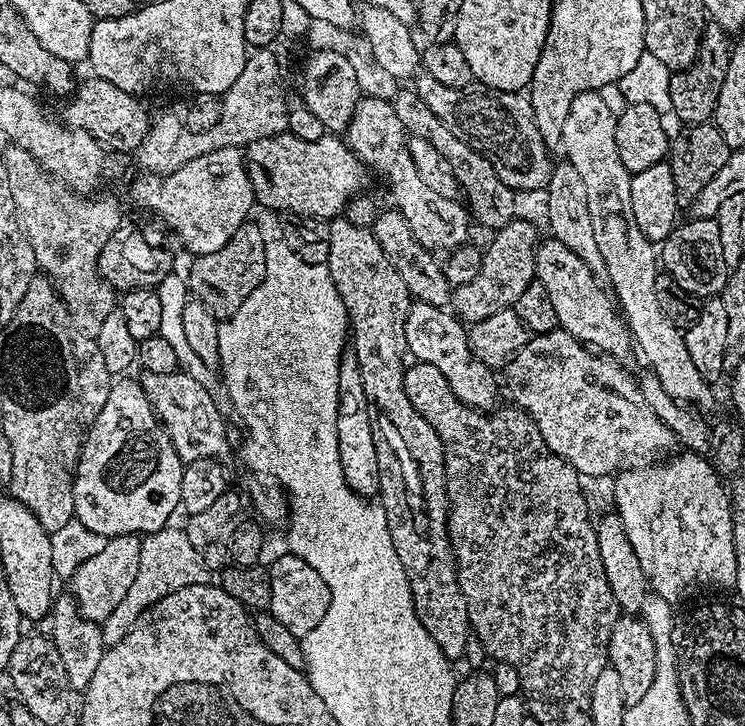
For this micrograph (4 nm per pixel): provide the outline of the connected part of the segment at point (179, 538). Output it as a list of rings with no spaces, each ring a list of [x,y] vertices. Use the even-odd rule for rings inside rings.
[[[165,526],[159,532],[153,532],[143,537],[140,545],[140,561],[138,562],[138,575],[134,578],[130,590],[126,590],[126,598],[122,598],[118,614],[119,621],[106,618],[102,621],[102,631],[105,645],[117,644],[124,634],[136,625],[136,619],[152,604],[158,602],[166,594],[174,590],[182,590],[182,586],[191,584],[206,584],[210,580],[210,570],[198,558],[194,546],[190,546],[187,531],[180,532],[173,526]]]

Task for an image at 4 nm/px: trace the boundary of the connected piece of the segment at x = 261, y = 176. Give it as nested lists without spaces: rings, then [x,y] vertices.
[[[285,130],[278,136],[251,141],[247,146],[253,197],[273,208],[276,214],[293,212],[331,221],[343,213],[340,211],[347,206],[348,199],[358,195],[370,177],[369,169],[357,160],[347,143],[332,134],[325,134],[318,142],[302,142],[302,138],[294,138]]]

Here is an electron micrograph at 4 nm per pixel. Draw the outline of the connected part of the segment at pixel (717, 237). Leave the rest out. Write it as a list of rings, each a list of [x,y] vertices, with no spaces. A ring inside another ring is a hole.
[[[685,219],[686,222],[677,223],[672,233],[659,245],[658,260],[663,271],[671,277],[684,292],[695,298],[716,298],[724,291],[724,283],[728,281],[729,269],[724,268],[724,236],[720,233],[720,228],[716,225],[715,219],[694,220]]]

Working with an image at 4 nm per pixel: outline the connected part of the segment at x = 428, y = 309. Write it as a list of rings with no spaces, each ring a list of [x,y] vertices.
[[[413,303],[405,318],[405,340],[407,351],[416,356],[421,364],[438,366],[446,382],[450,382],[450,390],[464,404],[472,408],[488,410],[496,400],[496,380],[493,369],[488,368],[472,352],[468,342],[465,325],[451,311],[435,308],[429,304]]]

